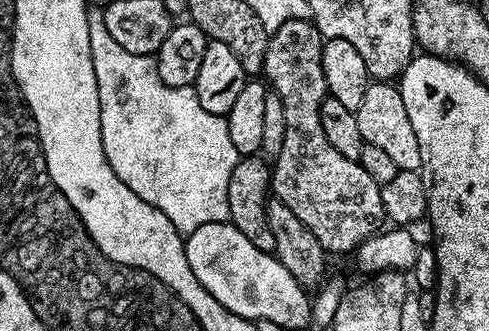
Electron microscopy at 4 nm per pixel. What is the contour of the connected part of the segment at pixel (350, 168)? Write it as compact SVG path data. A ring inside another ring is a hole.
M293 19L280 25L280 29L269 32L261 74L268 80L273 94L280 97L280 105L284 105L284 149L280 149L280 157L272 163L272 195L288 205L309 233L320 241L324 251L333 256L345 251L357 252L358 246L383 226L384 216L381 186L368 177L359 160L343 157L338 150L332 149L320 126L320 105L328 94L322 64L323 42L310 19Z

